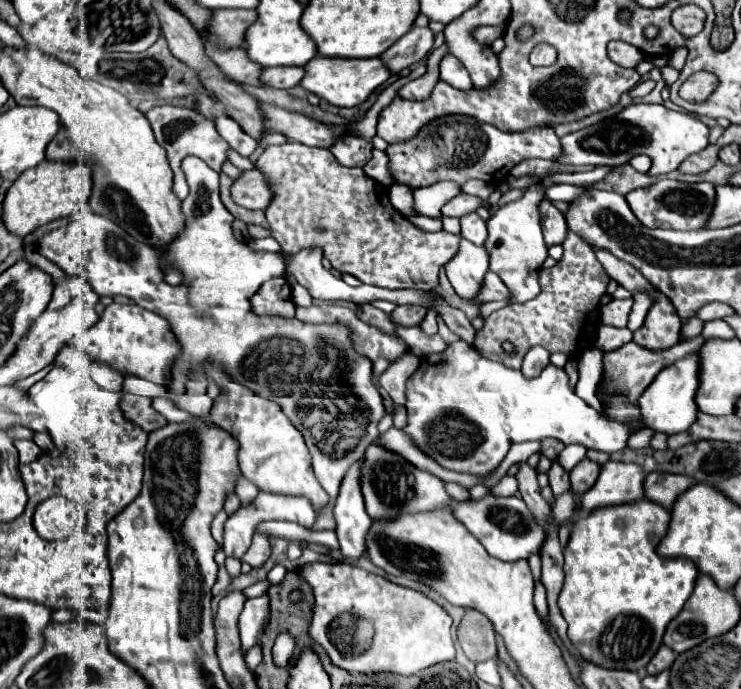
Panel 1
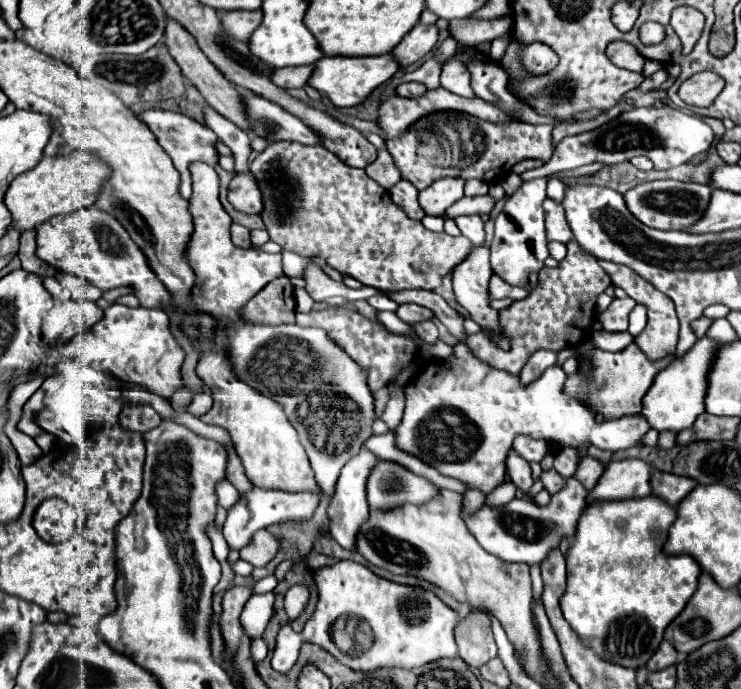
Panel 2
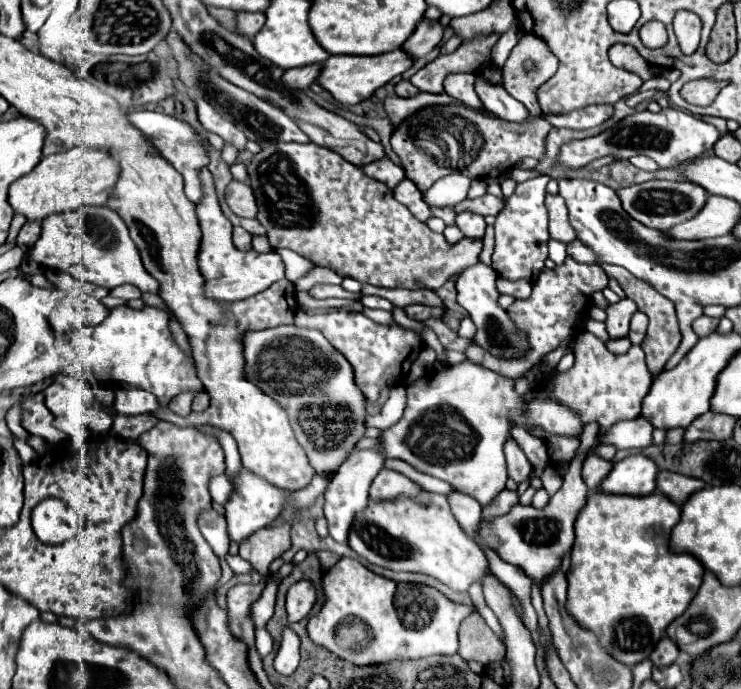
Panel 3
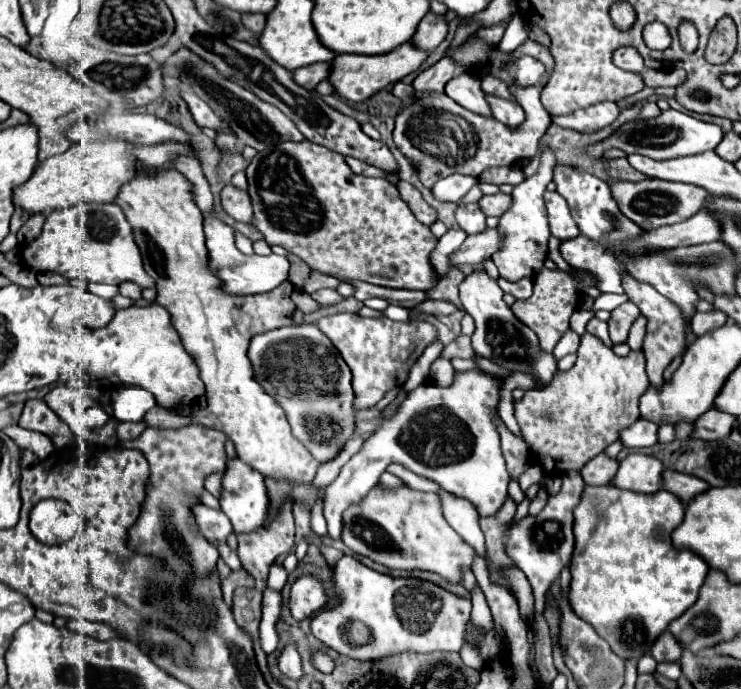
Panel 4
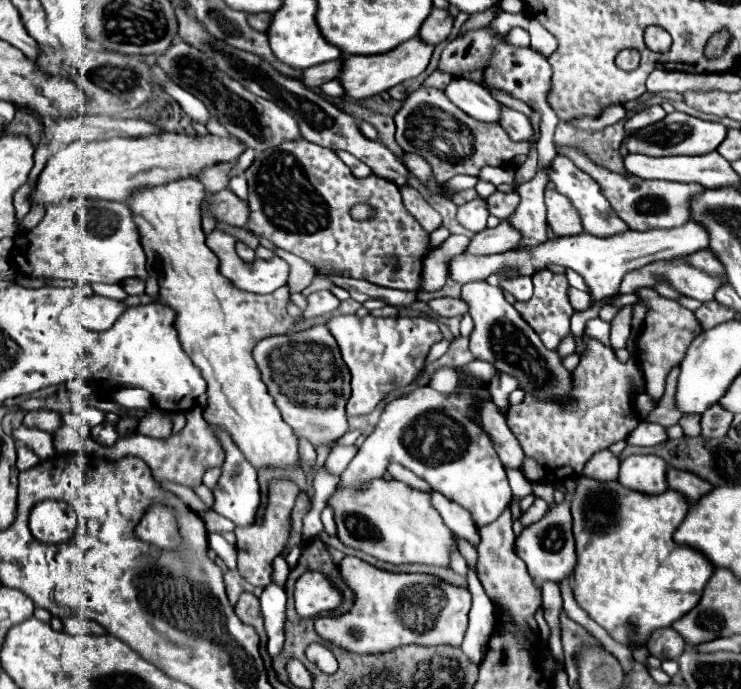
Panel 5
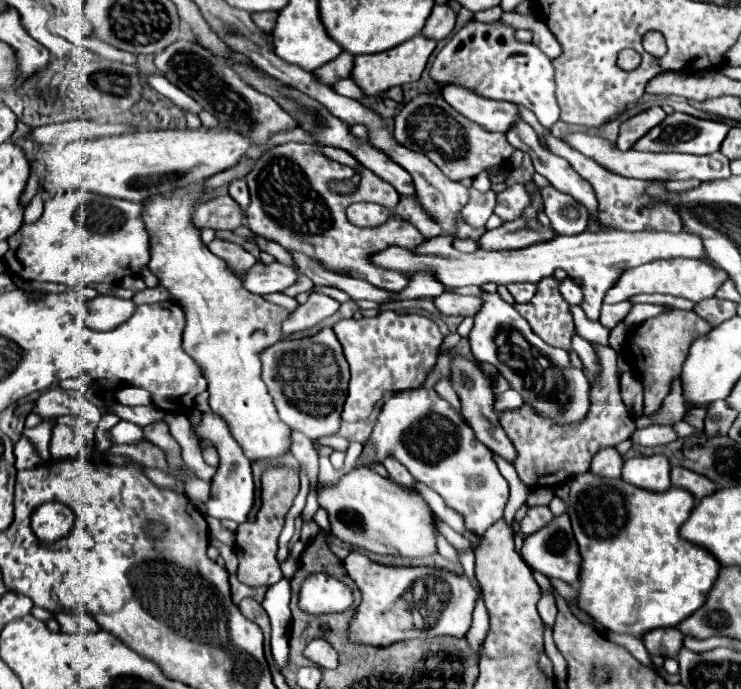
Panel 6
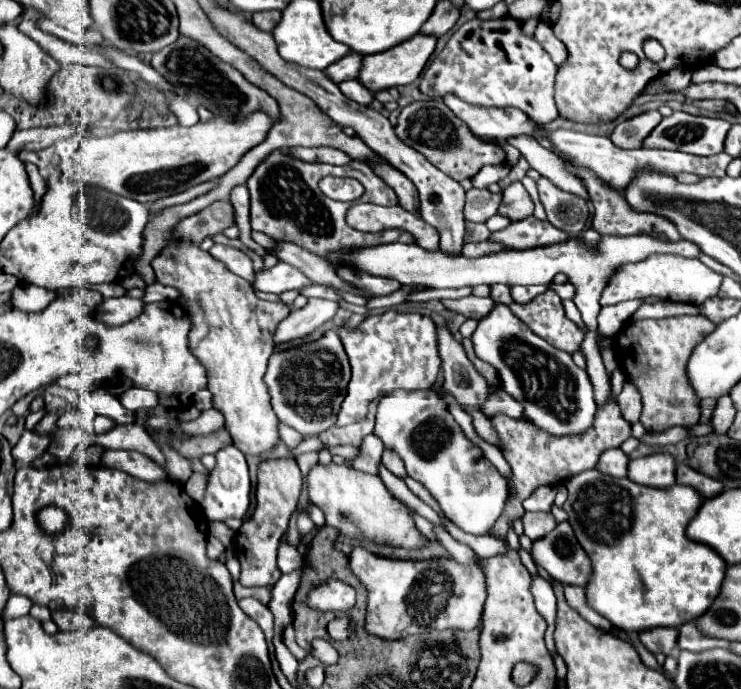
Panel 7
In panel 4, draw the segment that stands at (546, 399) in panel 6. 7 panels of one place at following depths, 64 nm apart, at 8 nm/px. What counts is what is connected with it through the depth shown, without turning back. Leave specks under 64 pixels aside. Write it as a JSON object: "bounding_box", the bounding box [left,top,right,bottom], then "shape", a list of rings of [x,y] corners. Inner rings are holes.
{"bounding_box":[460,272,558,388],"shape":[[[474,272],[460,284],[462,308],[474,318],[476,324],[476,330],[472,334],[474,354],[492,360],[510,372],[526,372],[534,378],[536,388],[544,388],[556,376],[558,360],[552,354],[540,350],[538,336],[512,314],[502,296],[502,288],[486,272]]]}

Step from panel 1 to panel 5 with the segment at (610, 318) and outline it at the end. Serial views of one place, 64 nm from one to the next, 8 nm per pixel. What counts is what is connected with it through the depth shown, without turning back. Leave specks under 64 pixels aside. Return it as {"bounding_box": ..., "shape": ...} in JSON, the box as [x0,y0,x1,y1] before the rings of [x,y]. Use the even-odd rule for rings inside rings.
{"bounding_box":[610,306,632,350],"shape":[[[624,306],[622,312],[612,320],[612,332],[610,332],[610,344],[614,350],[624,348],[626,340],[630,338],[630,316],[632,316],[632,306]]]}

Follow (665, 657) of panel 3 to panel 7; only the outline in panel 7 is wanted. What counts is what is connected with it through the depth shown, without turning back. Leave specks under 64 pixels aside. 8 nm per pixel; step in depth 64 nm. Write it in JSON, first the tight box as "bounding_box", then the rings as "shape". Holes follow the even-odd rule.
{"bounding_box":[640,628,678,656],"shape":[[[650,628],[650,630],[640,632],[640,642],[652,654],[664,652],[668,656],[668,654],[674,654],[674,648],[678,644],[678,630],[676,628]]]}

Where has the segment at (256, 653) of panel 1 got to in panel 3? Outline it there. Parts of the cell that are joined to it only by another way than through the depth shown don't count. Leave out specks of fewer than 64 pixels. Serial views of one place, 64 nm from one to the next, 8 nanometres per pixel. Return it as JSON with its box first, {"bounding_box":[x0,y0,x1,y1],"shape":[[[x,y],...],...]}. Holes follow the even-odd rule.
{"bounding_box":[256,626,274,656],"shape":[[[266,626],[258,628],[258,630],[256,630],[256,648],[258,648],[260,656],[270,654],[270,652],[272,652],[272,646],[274,646],[274,640],[272,640],[270,632],[266,630]]]}

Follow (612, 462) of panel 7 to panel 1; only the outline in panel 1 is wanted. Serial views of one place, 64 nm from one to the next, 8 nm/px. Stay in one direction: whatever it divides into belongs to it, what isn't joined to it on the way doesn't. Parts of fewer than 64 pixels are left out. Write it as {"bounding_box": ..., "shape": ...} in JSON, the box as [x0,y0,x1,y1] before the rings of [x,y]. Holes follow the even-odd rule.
{"bounding_box":[570,458,600,496],"shape":[[[584,458],[584,460],[582,460],[578,466],[574,466],[574,470],[570,472],[572,490],[574,490],[578,496],[582,496],[584,492],[588,492],[588,490],[594,486],[598,474],[600,474],[600,464],[592,462],[590,458]]]}

